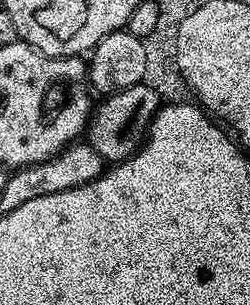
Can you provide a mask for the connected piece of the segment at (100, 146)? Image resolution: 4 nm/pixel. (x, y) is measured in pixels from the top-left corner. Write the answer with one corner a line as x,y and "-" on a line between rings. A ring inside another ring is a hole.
140,81
132,88
124,88
115,94
105,95
101,101
102,103
95,108
94,115
91,118
89,115
85,123
84,141
107,163
123,162
141,147
147,137
150,124
160,109
158,93

